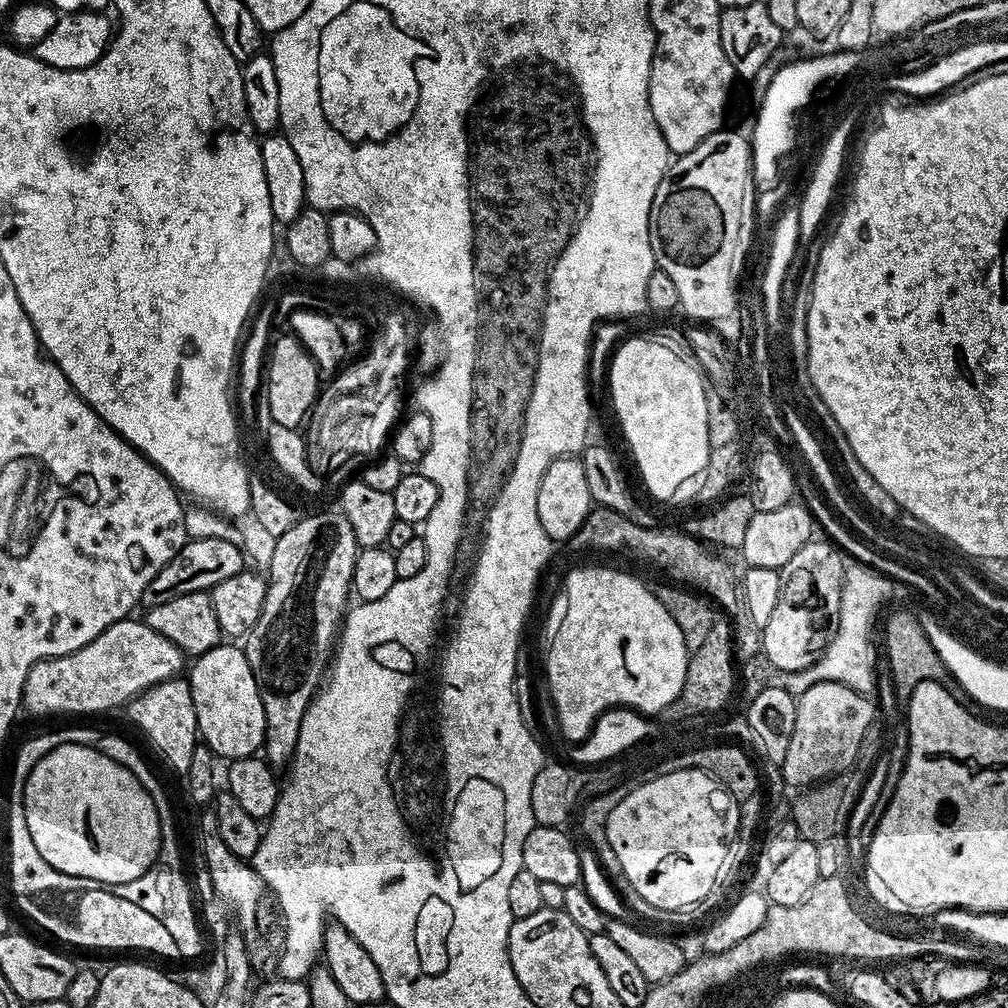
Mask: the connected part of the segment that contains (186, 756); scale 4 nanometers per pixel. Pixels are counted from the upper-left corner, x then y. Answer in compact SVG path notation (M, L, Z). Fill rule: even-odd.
M173 678L155 684L153 688L148 688L129 700L126 711L129 718L152 739L153 746L168 759L169 766L180 774L187 774L190 770L190 758L194 758L198 743L194 698L187 679Z

